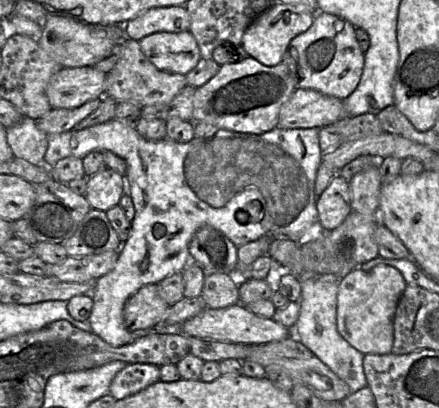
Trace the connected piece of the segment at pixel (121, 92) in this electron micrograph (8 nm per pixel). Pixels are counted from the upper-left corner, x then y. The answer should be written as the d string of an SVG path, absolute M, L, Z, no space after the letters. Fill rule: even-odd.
M124 38L121 48L119 60L106 75L105 97L110 97L117 102L131 102L139 107L167 105L187 85L185 75L156 68L143 54L138 41Z

